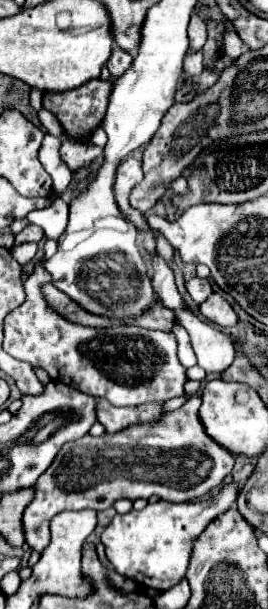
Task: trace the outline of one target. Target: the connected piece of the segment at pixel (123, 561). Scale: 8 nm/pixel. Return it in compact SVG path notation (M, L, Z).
M231 484L223 486L219 494L209 502L183 502L173 504L159 500L155 504L147 504L141 512L131 510L127 514L117 514L111 524L103 530L101 542L105 546L107 560L125 578L131 578L147 588L167 590L179 584L185 578L189 556L193 554L193 544L197 536L207 528L207 524L229 510L239 496L241 486Z

